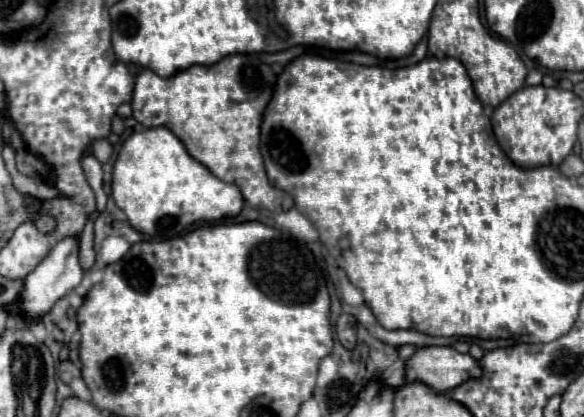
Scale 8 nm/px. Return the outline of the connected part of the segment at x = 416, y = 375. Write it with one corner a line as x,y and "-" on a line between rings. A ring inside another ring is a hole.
428,346
406,362
406,380
420,380
436,392
450,392
470,378
480,378
478,360
450,346

